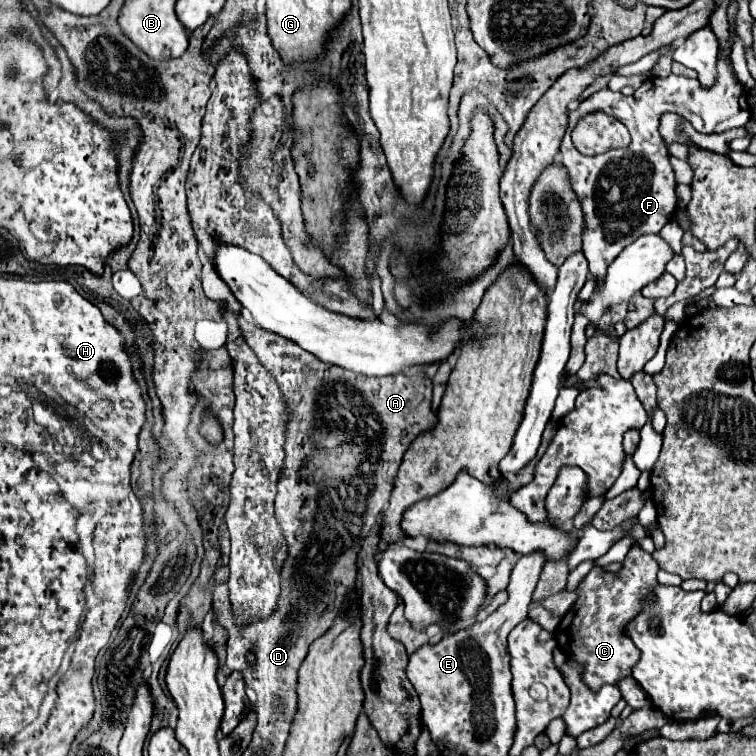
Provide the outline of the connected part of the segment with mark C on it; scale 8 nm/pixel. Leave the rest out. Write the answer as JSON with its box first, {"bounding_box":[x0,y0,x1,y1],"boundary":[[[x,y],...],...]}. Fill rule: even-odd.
{"bounding_box":[555,544,659,692],"boundary":[[[633,544],[627,552],[621,570],[609,572],[601,566],[593,570],[575,588],[577,600],[571,610],[561,618],[555,638],[557,646],[581,666],[581,680],[589,690],[599,692],[605,684],[619,684],[619,680],[631,676],[631,668],[639,660],[639,648],[627,636],[627,624],[643,612],[647,600],[655,602],[651,592],[655,590],[659,564],[641,546]]]}

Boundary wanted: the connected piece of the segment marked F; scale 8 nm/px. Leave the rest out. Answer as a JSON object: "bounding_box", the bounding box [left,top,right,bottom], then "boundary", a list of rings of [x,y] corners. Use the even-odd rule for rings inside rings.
{"bounding_box":[561,44,751,280],"boundary":[[[719,44],[717,54],[717,80],[713,86],[703,86],[699,80],[681,78],[671,74],[669,78],[647,78],[633,96],[623,96],[609,88],[599,90],[579,104],[577,110],[569,112],[569,128],[561,142],[561,162],[569,172],[571,188],[583,208],[583,252],[589,260],[591,274],[603,280],[603,272],[615,256],[633,240],[643,234],[657,234],[671,218],[677,208],[675,176],[669,164],[669,152],[659,136],[659,118],[665,112],[674,112],[684,117],[693,128],[703,134],[721,134],[729,128],[745,126],[751,118],[747,102],[747,90],[739,82],[733,64],[723,56]],[[589,112],[605,112],[621,120],[631,134],[631,144],[621,150],[609,150],[599,156],[583,156],[571,142],[571,130]]]}

